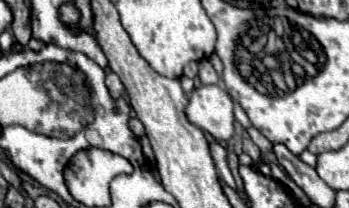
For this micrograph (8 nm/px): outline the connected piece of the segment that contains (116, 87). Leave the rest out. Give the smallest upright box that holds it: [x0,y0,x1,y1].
[106,72,126,98]

